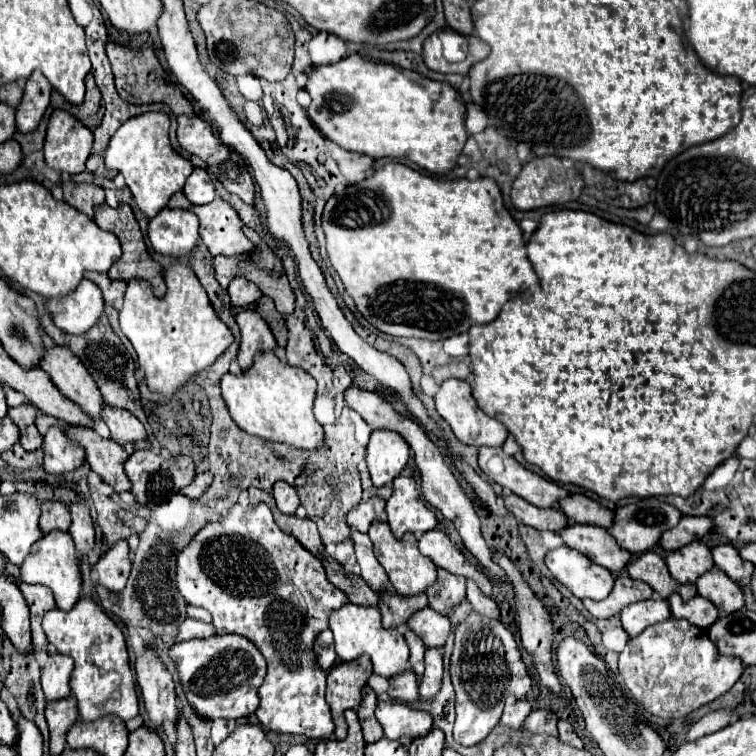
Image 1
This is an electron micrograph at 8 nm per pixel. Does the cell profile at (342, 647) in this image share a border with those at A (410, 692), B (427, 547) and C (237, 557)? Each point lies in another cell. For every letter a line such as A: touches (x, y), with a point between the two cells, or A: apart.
A: touches (398, 673)
B: apart
C: touches (333, 611)

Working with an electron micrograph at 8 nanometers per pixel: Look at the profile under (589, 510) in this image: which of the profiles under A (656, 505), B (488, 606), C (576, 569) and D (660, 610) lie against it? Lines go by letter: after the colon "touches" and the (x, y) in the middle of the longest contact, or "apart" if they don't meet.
A: touches (612, 520)
B: apart
C: apart
D: apart

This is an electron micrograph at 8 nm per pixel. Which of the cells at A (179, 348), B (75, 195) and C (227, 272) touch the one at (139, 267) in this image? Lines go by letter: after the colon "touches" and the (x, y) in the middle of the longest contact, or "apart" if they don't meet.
A: touches (151, 285)
B: touches (96, 206)
C: apart

